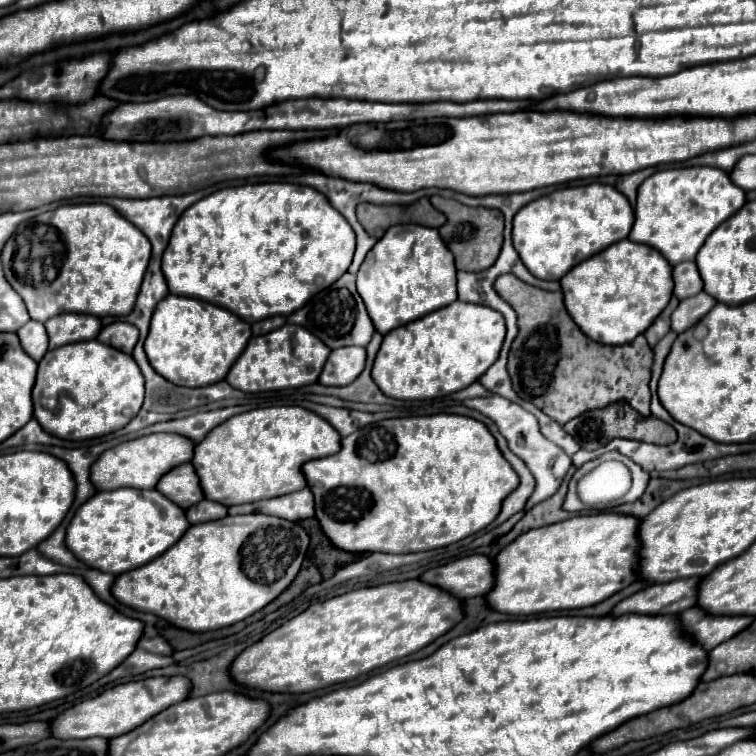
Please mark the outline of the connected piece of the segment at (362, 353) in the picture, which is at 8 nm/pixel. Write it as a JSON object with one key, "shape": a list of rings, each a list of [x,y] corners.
{"shape":[[[336,348],[330,352],[324,370],[318,378],[324,386],[346,386],[354,382],[354,378],[362,372],[366,362],[366,350],[364,348]]]}

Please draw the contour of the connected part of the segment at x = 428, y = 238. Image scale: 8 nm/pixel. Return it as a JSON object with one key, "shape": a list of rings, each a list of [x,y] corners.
{"shape":[[[396,224],[374,244],[356,276],[358,294],[380,334],[414,322],[456,300],[454,256],[444,246],[436,228]]]}

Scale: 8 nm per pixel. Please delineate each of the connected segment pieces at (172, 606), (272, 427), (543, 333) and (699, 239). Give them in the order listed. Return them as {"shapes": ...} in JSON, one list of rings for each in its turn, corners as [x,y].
{"shapes":[[[[266,514],[224,516],[220,520],[190,526],[186,530],[186,536],[182,536],[182,540],[174,544],[174,548],[158,556],[158,560],[142,568],[134,568],[134,572],[116,576],[110,590],[120,604],[140,612],[150,612],[158,618],[168,620],[176,628],[198,633],[218,630],[248,618],[250,614],[270,604],[276,596],[280,596],[296,578],[306,556],[308,542],[310,538],[306,530],[296,522]]],[[[272,406],[236,414],[210,430],[210,436],[194,446],[192,464],[200,478],[204,498],[234,506],[294,492],[280,488],[304,488],[302,464],[332,456],[338,450],[338,432],[318,414],[300,406]]],[[[514,274],[498,276],[494,290],[518,314],[518,336],[508,354],[508,374],[520,398],[532,400],[558,424],[566,424],[590,408],[604,408],[620,400],[628,402],[642,416],[650,416],[648,382],[654,354],[642,334],[624,346],[598,344],[574,324],[564,308],[562,292],[534,288]]],[[[694,166],[662,170],[646,178],[638,188],[636,222],[628,238],[632,242],[658,248],[658,252],[676,266],[680,262],[694,260],[710,232],[738,212],[744,202],[744,190],[734,186],[730,176],[720,168]]]]}

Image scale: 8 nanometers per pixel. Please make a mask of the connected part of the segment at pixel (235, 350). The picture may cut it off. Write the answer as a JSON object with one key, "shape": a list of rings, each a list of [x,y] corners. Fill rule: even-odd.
{"shape":[[[168,294],[154,310],[150,332],[144,342],[148,360],[160,376],[178,386],[206,386],[226,378],[230,366],[242,354],[250,340],[250,324],[210,302]]]}

